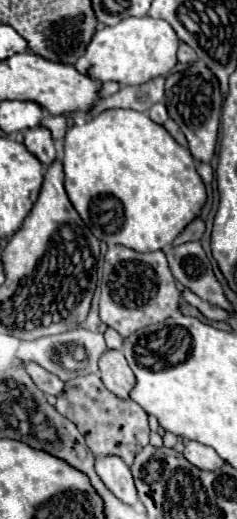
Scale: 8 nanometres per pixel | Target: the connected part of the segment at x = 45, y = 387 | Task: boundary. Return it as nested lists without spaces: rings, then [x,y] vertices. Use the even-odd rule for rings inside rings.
[[[25,363],[25,369],[31,375],[31,379],[35,381],[35,385],[43,393],[47,393],[47,395],[59,395],[63,391],[65,383],[57,375],[53,375],[51,371],[45,371],[41,365],[37,365],[37,363]]]

